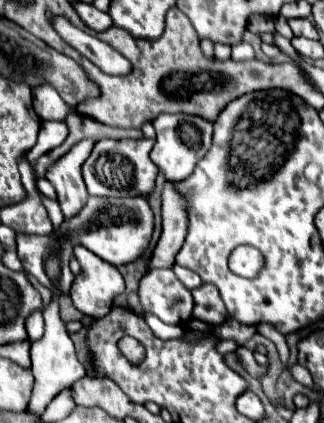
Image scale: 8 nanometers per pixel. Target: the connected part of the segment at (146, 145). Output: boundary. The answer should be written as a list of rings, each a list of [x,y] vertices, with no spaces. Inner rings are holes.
[[[99,140],[83,164],[83,178],[91,196],[141,196],[151,194],[157,164],[149,158],[155,140]]]

